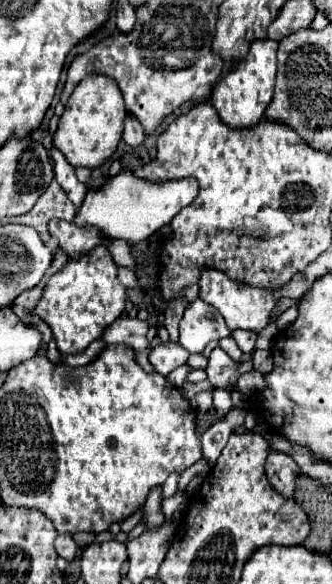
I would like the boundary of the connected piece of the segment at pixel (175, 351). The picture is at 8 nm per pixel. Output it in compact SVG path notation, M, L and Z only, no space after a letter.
M179 343L157 345L149 351L149 363L159 375L169 375L173 369L185 365L187 359L189 359L189 353L185 353L185 349L181 349Z

